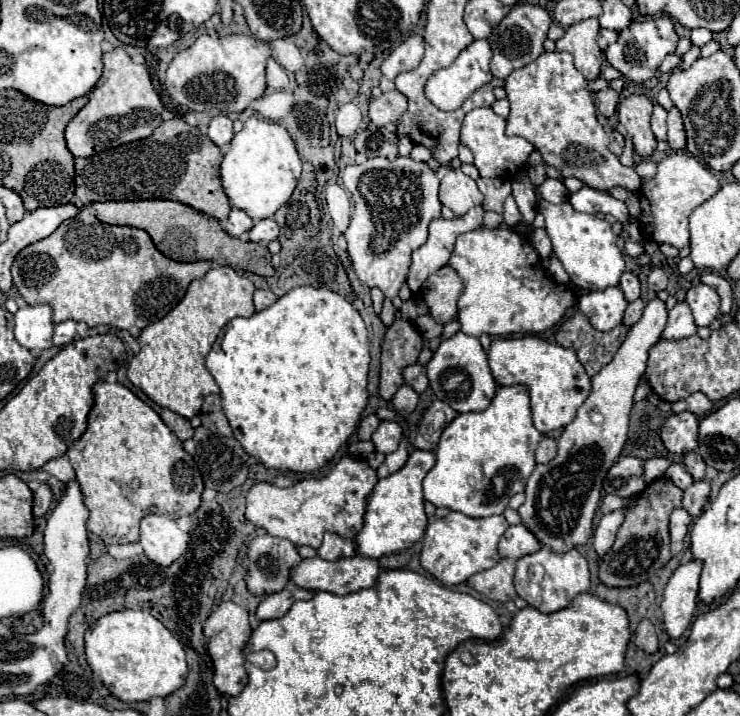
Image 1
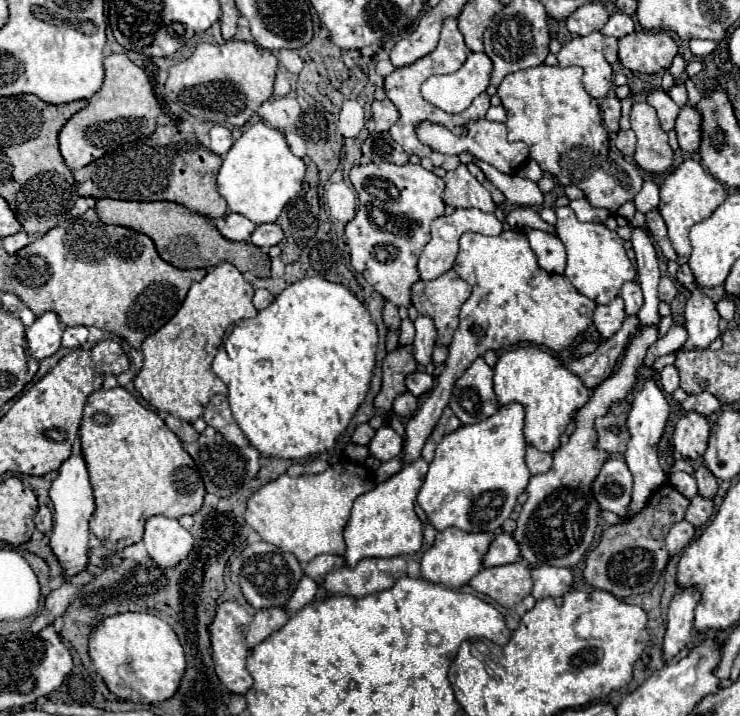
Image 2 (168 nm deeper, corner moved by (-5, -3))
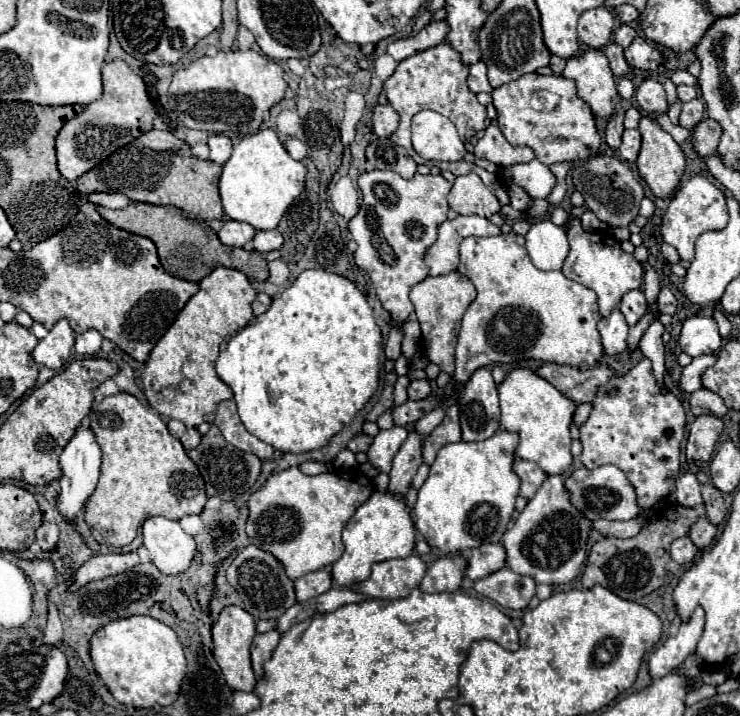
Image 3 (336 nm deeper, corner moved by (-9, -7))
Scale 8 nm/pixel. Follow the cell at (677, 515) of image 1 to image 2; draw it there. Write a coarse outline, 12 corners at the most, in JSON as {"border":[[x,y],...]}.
{"border":[[687,520],[671,526],[667,550],[681,552],[695,538],[695,528]]}

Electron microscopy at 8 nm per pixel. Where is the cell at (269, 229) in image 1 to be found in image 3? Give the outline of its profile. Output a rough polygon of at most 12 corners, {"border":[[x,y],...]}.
{"border":[[279,230],[257,232],[253,246],[267,254],[279,250],[283,236]]}

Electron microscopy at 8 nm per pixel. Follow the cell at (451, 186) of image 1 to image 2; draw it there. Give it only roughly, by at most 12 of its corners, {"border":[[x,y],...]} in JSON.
{"border":[[465,164],[445,174],[443,202],[493,212],[491,194]]}

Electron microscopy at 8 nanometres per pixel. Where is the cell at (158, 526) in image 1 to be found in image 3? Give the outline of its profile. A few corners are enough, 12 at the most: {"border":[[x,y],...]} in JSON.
{"border":[[161,516],[143,522],[143,546],[169,576],[195,556],[193,536]]}

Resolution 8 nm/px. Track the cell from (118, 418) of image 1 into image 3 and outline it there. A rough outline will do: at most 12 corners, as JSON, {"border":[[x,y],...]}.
{"border":[[121,392],[89,422],[103,462],[83,518],[137,551],[151,516],[201,514],[203,478],[157,412]]}

